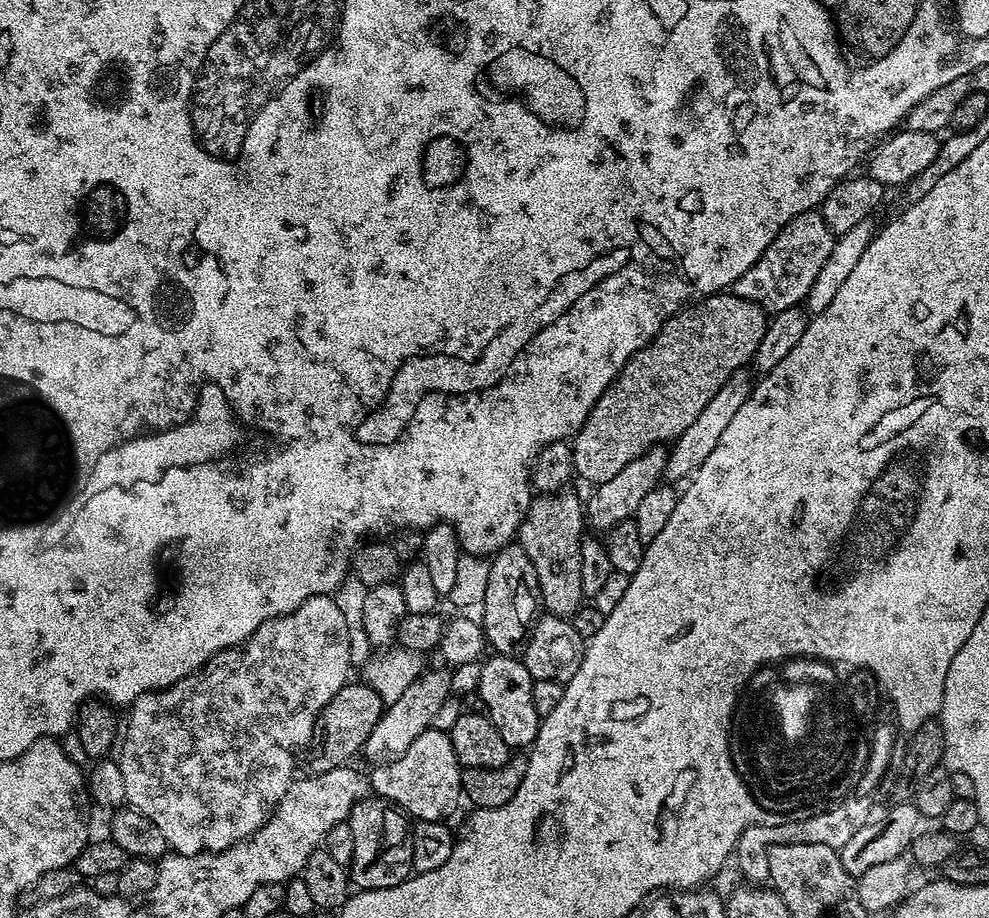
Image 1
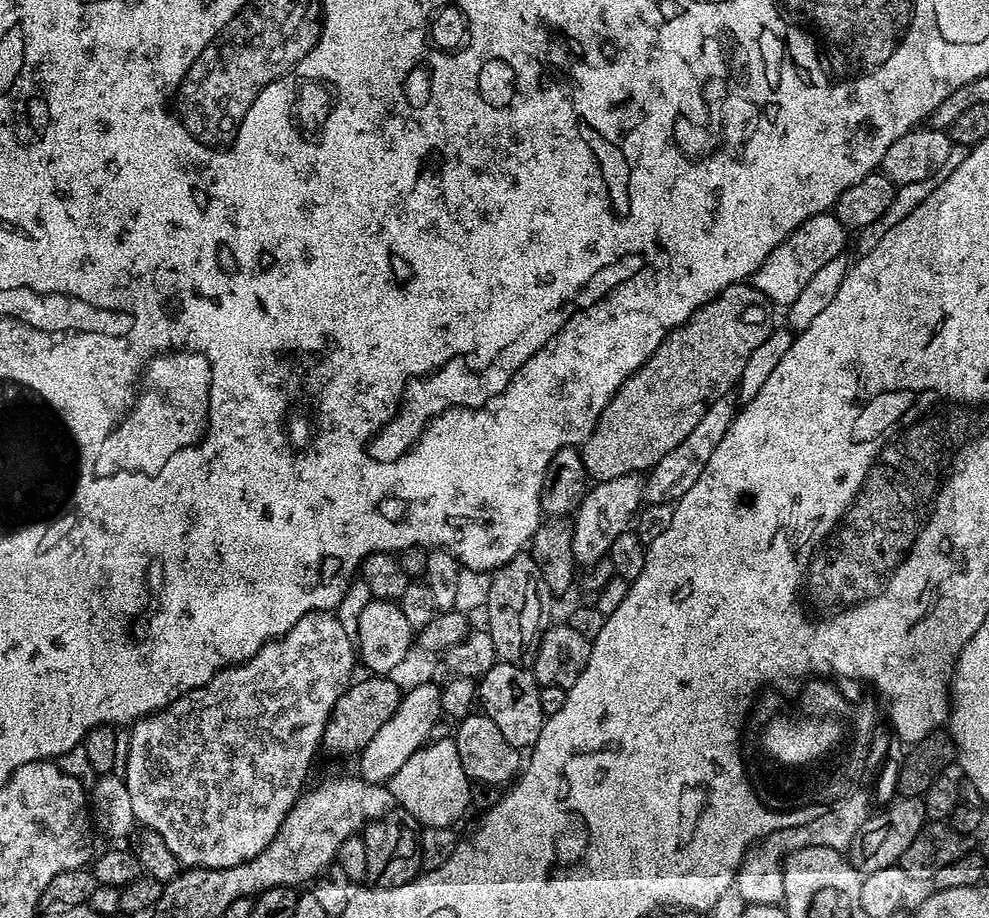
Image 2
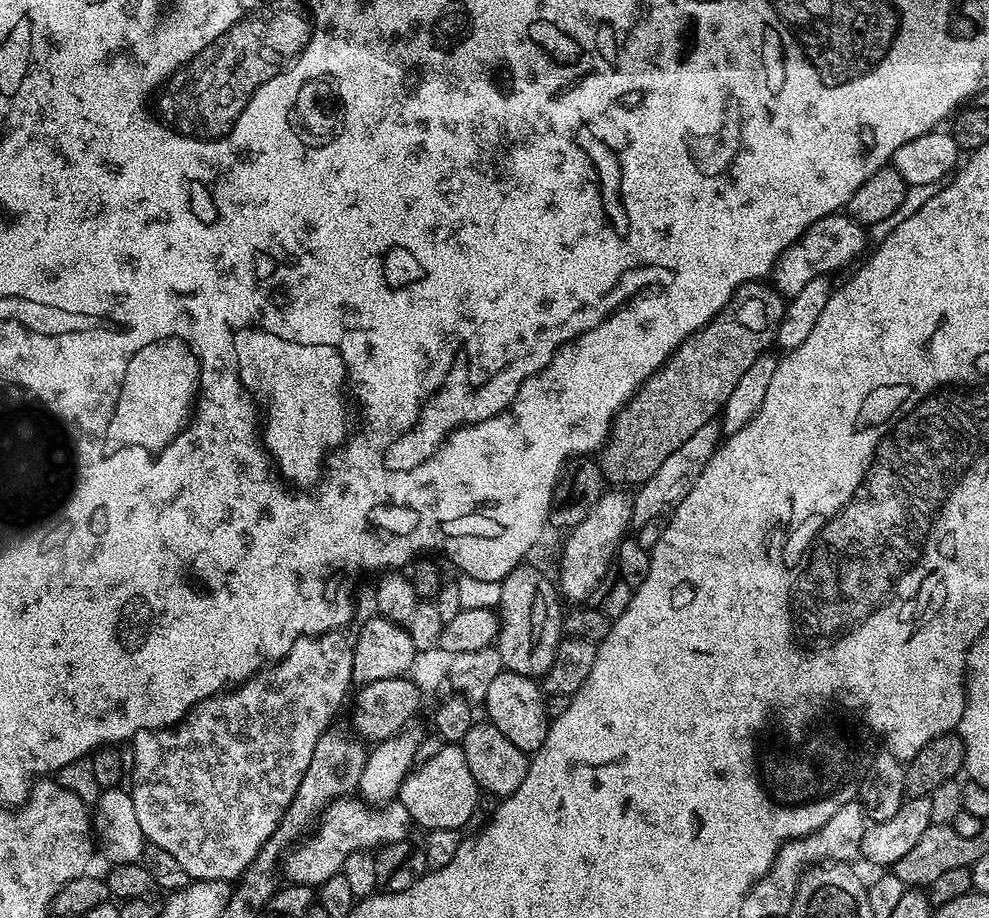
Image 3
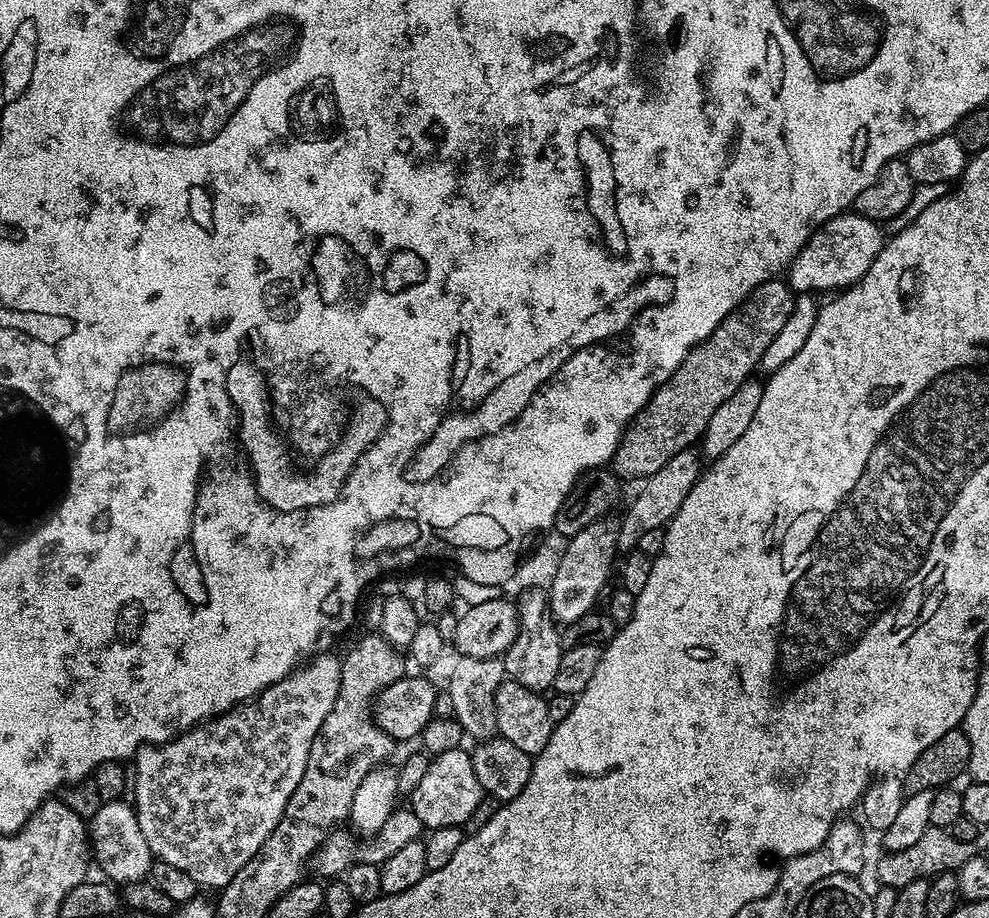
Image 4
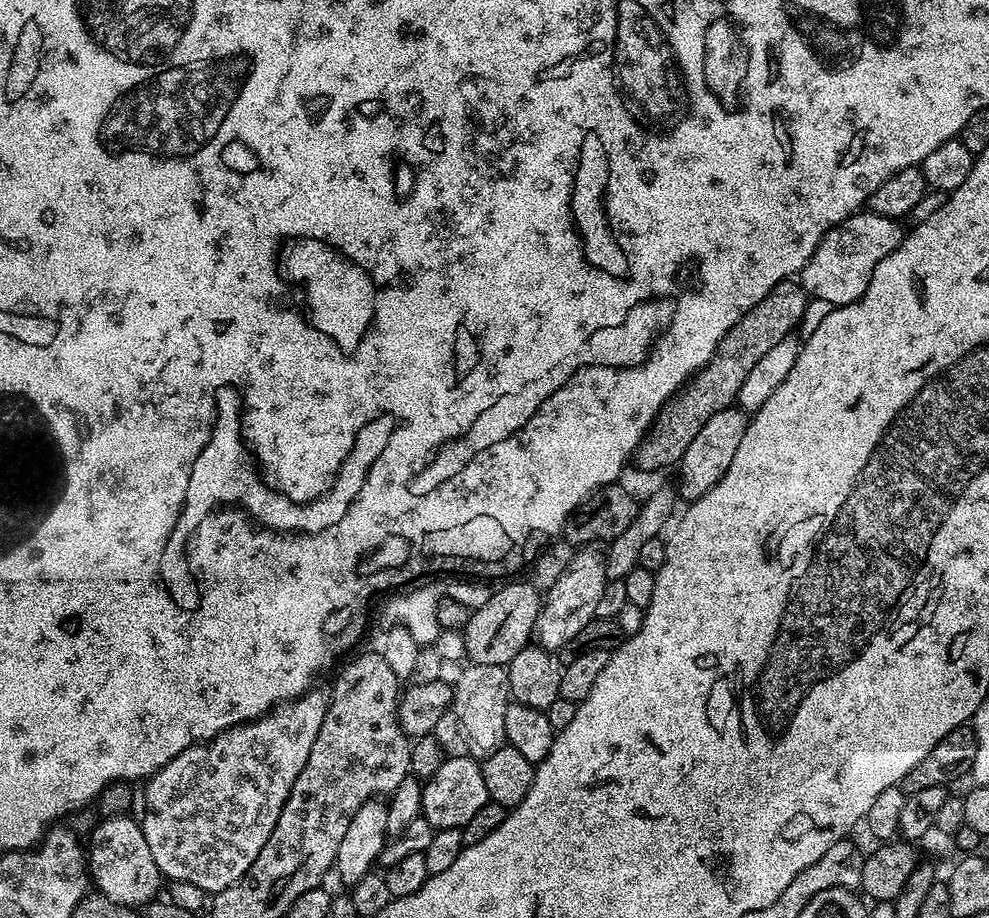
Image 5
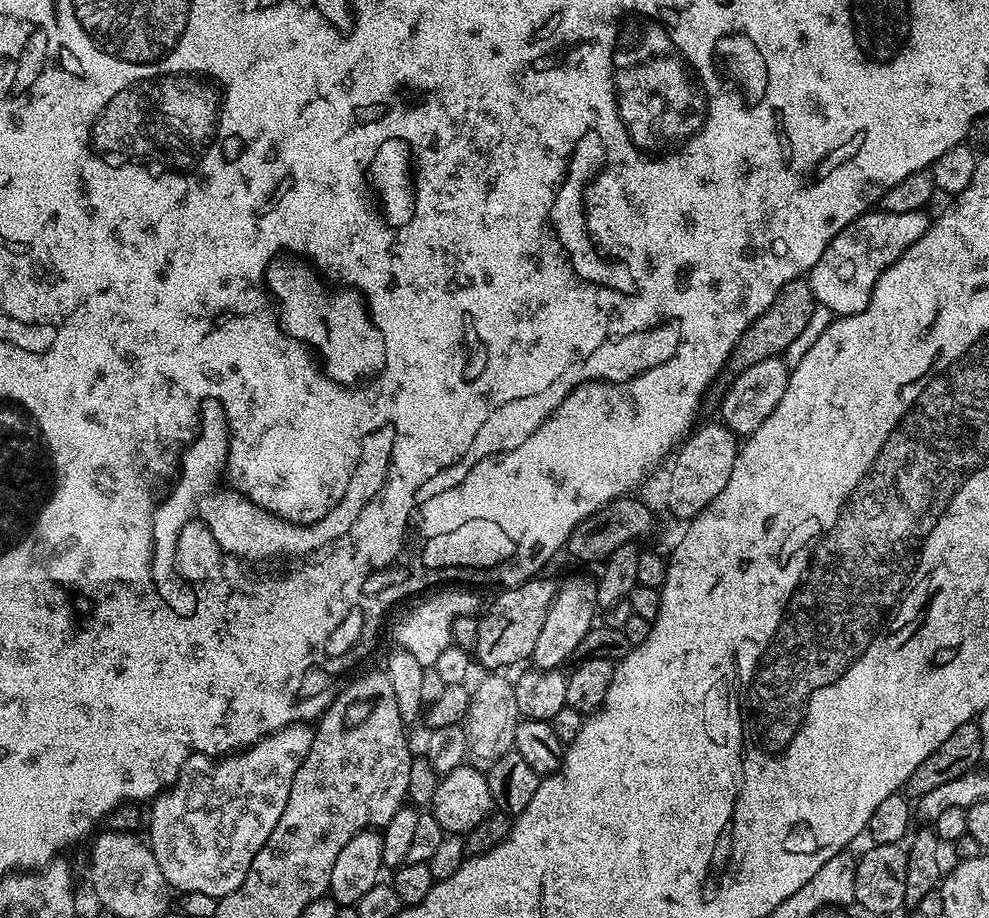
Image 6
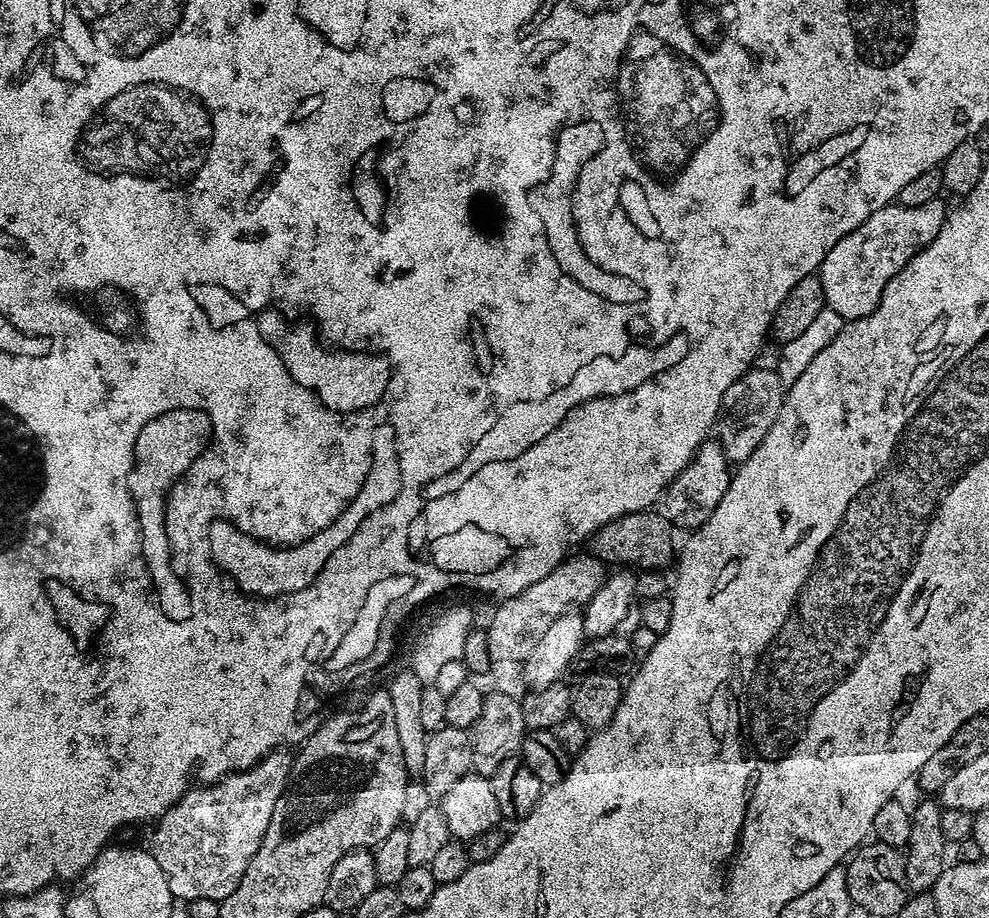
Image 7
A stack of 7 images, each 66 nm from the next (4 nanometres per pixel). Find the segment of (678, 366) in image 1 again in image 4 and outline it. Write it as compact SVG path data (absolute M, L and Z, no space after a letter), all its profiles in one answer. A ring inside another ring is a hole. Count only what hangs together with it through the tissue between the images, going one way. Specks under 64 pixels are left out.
M783 279L768 280L762 286L758 286L748 299L743 300L728 317L720 323L696 348L692 348L690 354L682 362L682 366L669 378L663 386L650 398L644 409L633 418L632 423L624 429L620 440L620 446L611 458L610 468L620 477L621 481L637 480L643 482L648 477L658 474L670 458L679 452L687 452L701 439L707 429L707 423L718 410L722 402L730 398L743 383L759 369L762 354L770 347L770 342L778 338L778 330L782 330L786 318L790 318L790 312L794 310L796 296Z

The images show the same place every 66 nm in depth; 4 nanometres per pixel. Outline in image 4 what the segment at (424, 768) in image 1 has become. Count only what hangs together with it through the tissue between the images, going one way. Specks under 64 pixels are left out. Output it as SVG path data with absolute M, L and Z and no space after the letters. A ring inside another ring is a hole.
M463 747L446 750L431 759L429 770L422 777L422 782L410 794L410 811L413 812L425 829L464 826L474 810L485 799L478 774L474 774L471 755Z

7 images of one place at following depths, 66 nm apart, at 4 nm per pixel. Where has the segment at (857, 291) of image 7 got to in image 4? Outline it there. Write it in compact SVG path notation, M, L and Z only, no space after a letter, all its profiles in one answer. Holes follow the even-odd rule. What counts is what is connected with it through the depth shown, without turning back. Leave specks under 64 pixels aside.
M855 210L830 218L808 239L806 246L788 265L788 287L796 294L821 294L820 292L831 293L857 284L884 248L886 236L882 228L880 233L880 228L877 221L858 215Z

